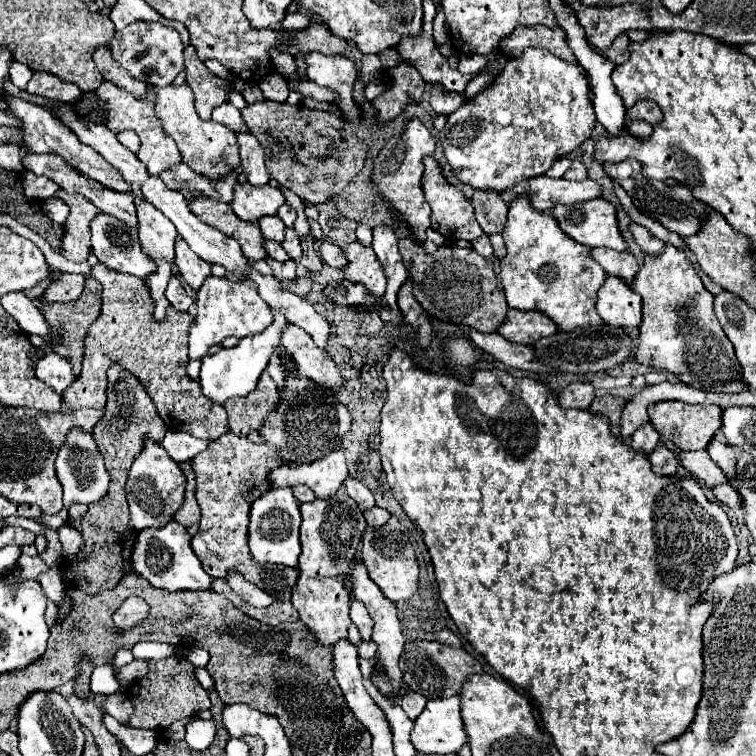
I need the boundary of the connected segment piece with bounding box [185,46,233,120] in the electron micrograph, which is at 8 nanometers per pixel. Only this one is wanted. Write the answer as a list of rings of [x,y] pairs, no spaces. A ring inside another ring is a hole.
[[[193,46],[185,48],[185,82],[195,94],[195,108],[201,120],[209,120],[213,108],[229,100],[229,92],[233,92],[231,82],[211,74],[205,64],[197,58]]]

